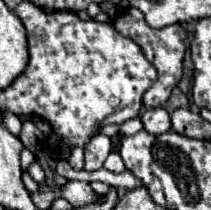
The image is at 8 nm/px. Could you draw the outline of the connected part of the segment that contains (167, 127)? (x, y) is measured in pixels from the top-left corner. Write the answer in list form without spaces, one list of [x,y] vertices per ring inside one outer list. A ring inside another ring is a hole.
[[[161,107],[157,109],[147,109],[143,115],[141,115],[141,121],[143,121],[143,129],[151,135],[161,135],[161,133],[167,133],[171,131],[171,121],[169,121],[169,113]]]

